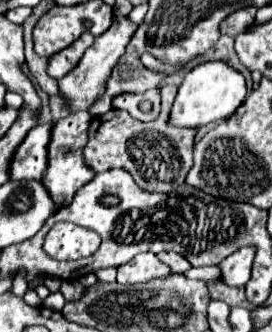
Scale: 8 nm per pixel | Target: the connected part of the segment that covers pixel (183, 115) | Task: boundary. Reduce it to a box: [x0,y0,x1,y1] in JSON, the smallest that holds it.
[170,61,248,129]

